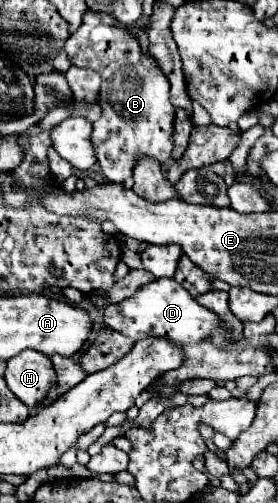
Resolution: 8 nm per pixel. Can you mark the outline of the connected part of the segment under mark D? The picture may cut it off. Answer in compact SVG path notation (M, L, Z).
M169 278L155 280L135 292L131 298L107 306L103 320L109 328L129 336L131 340L169 338L169 342L177 342L183 346L209 342L219 350L235 350L239 344L237 340L229 338L229 328L221 318L217 318L217 314L201 306L183 286L177 286L177 282Z

